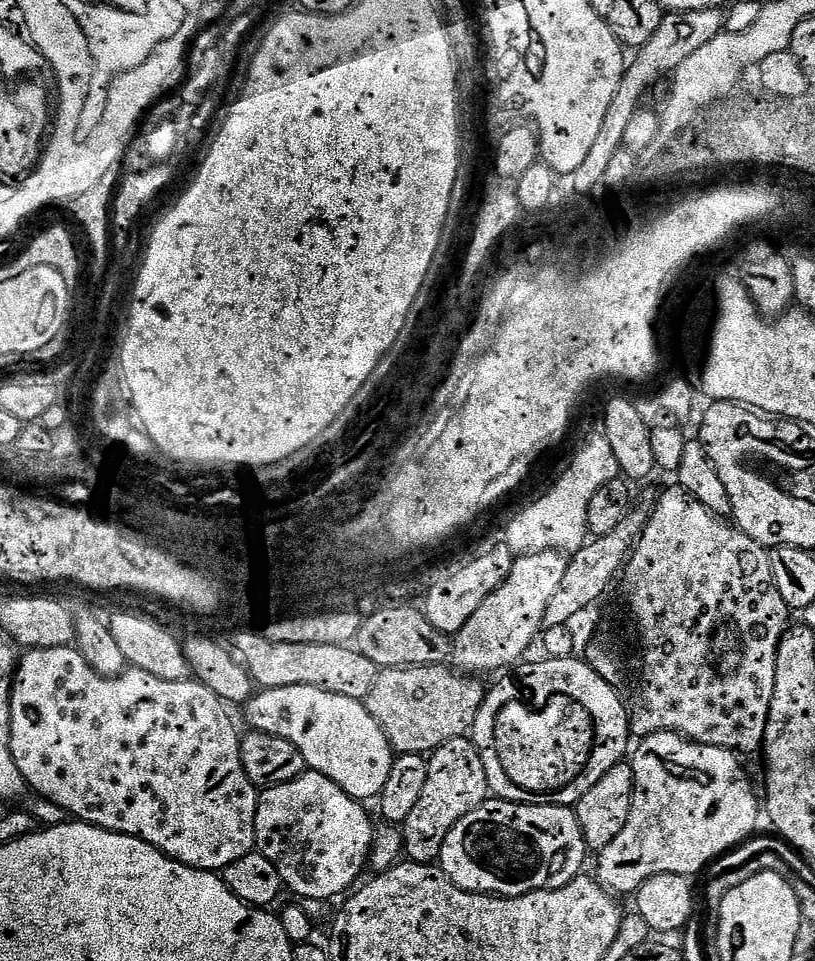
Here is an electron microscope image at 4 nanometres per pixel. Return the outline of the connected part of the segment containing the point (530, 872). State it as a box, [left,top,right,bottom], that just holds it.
[438,799,590,896]

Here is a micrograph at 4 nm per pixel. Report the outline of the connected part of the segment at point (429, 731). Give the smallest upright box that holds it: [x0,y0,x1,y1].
[366,664,486,754]

